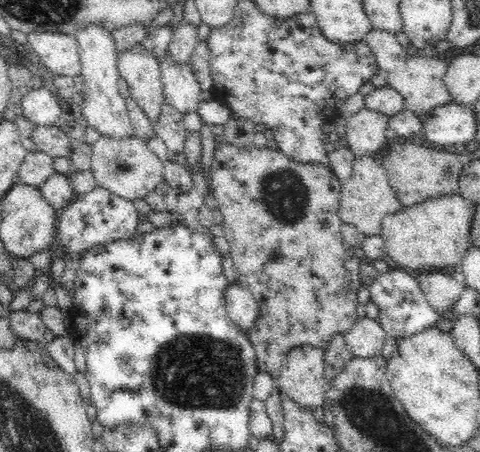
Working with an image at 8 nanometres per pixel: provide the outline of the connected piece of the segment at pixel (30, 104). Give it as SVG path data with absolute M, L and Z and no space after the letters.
M46 88L30 90L21 100L22 113L35 126L55 126L62 110L62 99Z

